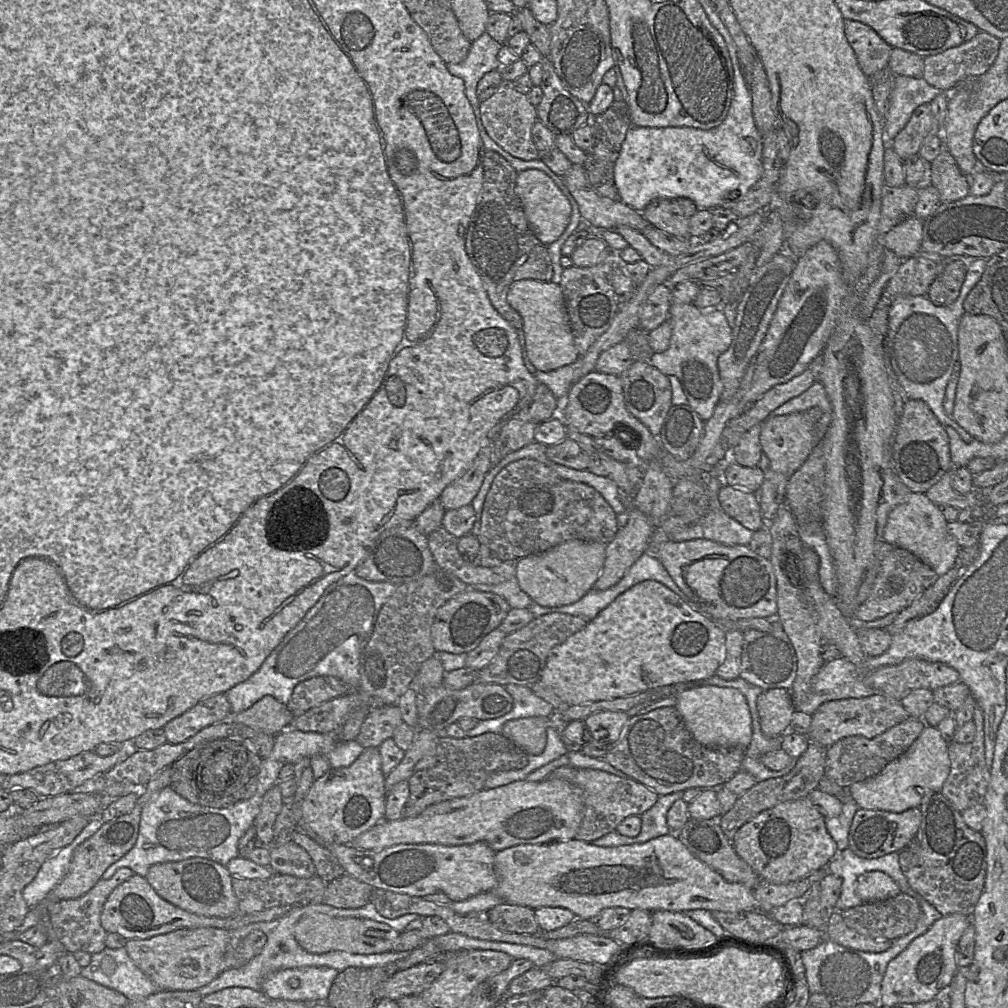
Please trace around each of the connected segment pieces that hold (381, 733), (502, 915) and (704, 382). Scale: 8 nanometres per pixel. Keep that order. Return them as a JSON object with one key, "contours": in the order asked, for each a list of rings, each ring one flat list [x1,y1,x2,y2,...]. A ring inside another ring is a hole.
{"contours":[[[397,705,378,706,367,714,355,740,363,748,379,747,402,722]],[[502,902,486,912,486,918,497,929,520,934,538,934,534,909]],[[673,301,669,308,668,321,672,334,667,350,654,353,649,363,664,375,678,378,687,398,687,404,706,422,720,401,723,385,720,380,717,359,732,341,732,328,721,307,702,310,693,303]]]}

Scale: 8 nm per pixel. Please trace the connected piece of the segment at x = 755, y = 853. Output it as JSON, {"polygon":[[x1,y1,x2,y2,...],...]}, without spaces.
{"polygon":[[806,799,784,802,760,812,736,832,731,843,736,854,759,878,772,884,795,882,816,870,825,869,838,853,836,843,826,829,825,818]]}

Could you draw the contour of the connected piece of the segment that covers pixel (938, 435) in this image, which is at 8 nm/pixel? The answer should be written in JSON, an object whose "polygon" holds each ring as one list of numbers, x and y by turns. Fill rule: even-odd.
{"polygon":[[909,399,898,419,892,453,896,473,912,493,925,494,951,469,949,440,943,426,922,400]]}

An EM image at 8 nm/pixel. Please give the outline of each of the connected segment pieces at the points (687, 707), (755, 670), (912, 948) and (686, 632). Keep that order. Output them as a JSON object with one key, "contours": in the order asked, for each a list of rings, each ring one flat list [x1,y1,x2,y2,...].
{"contours":[[[703,686,676,695,676,709,691,736,705,747,746,749,752,739,752,719,743,694,733,688]],[[776,618,772,619,772,629,762,632,754,629,743,632,741,666,739,678,762,688,790,690,797,671,797,658,791,641]],[[960,913,945,915,914,939,888,963,881,981,881,1004,896,1006,899,1003,926,1002,934,999,941,989,949,986,959,969,956,962,958,942,971,924,970,916]],[[646,580,633,585,621,593,614,601,601,610,595,618,586,623,578,632,551,649,539,682,556,694,566,706,589,704,601,700,613,700,642,692,659,692,661,689,672,689,676,685,704,680,715,675,722,662,726,630,708,616,695,611,680,596,654,580]]]}

